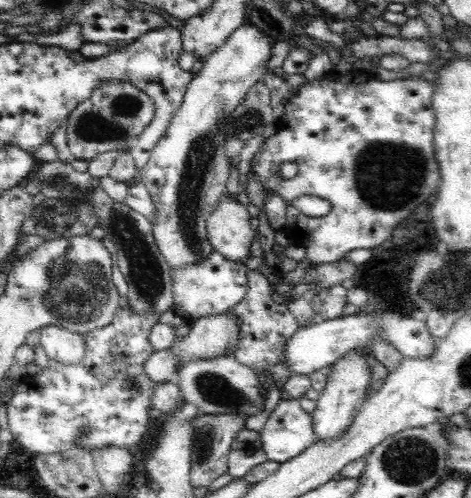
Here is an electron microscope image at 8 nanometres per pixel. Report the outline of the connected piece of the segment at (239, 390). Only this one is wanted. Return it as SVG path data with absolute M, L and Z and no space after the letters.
M234 355L194 359L182 363L177 368L176 376L178 376L179 398L184 403L194 405L198 409L197 415L241 414L249 418L265 410L266 394L261 392L257 374L250 367L240 364Z

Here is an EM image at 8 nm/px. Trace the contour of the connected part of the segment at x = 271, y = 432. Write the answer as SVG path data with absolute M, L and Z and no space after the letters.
M296 398L282 400L259 431L262 450L272 462L282 463L296 458L317 441L313 416L305 412Z

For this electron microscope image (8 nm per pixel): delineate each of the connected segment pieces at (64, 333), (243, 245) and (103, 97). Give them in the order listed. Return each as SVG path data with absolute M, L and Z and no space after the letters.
M46 326L39 330L40 344L50 359L60 363L77 363L85 353L84 336L58 326Z
M226 191L206 219L207 237L213 250L243 264L250 256L250 245L257 235L250 225L251 216L246 207Z
M123 80L104 82L68 114L65 120L67 145L75 159L91 161L108 150L129 148L154 116L155 104L148 94Z

